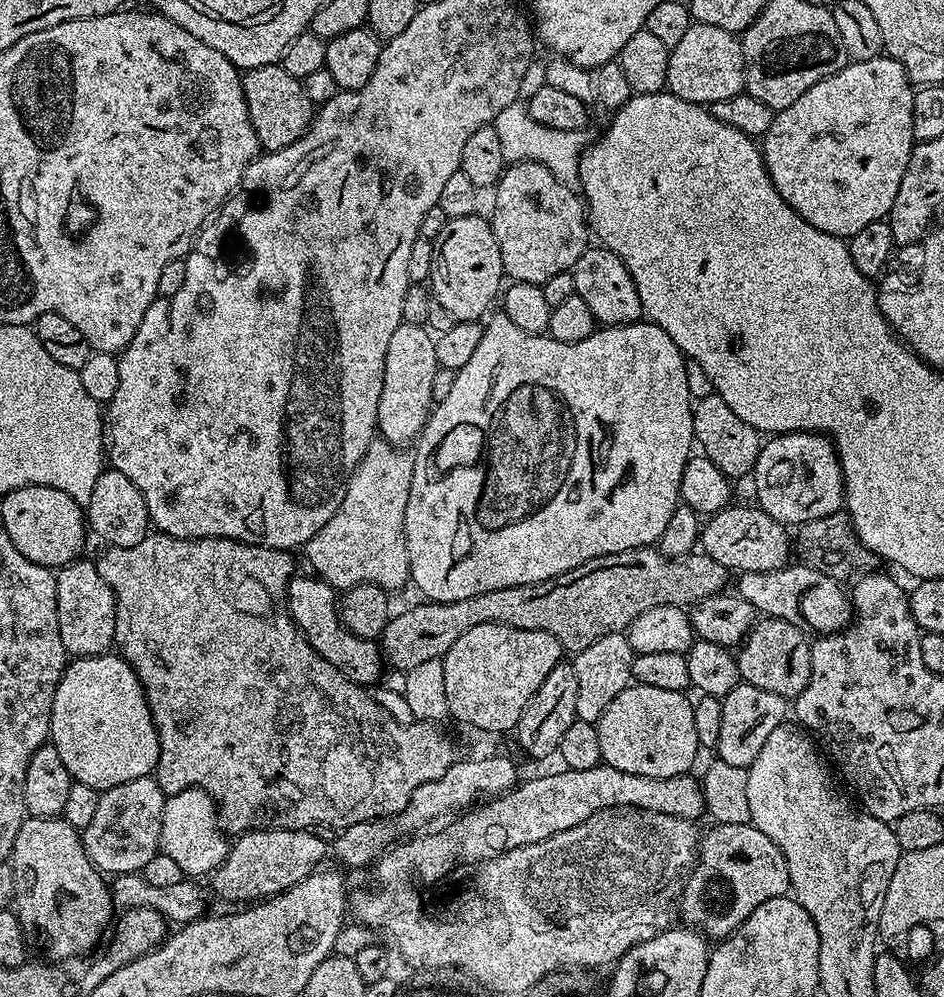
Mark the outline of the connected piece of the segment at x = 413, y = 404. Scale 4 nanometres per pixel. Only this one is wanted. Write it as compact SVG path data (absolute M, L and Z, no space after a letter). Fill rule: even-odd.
M402 322L390 337L386 350L386 370L382 378L382 398L378 398L376 426L379 435L388 443L408 446L424 431L424 424L434 407L432 391L436 388L439 368L433 333L425 325Z

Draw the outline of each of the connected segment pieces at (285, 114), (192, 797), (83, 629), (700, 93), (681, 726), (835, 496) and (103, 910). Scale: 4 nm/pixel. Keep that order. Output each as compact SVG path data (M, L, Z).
M283 63L247 69L242 79L246 110L264 152L277 152L290 146L290 142L298 142L298 138L302 138L302 134L312 127L314 105L310 98L306 98L306 90L301 80L286 74Z
M187 788L165 799L160 846L166 855L178 862L188 878L207 877L228 857L229 837L220 826L215 802L206 792L200 788Z
M91 559L74 560L56 572L56 601L58 634L62 634L62 646L69 657L103 656L113 647L116 596Z
M691 24L678 46L669 51L667 91L686 102L705 106L745 91L744 46L737 33L722 30L722 26Z
M649 684L628 685L610 706L600 715L595 726L598 730L598 746L602 746L600 755L603 763L614 766L614 770L622 770L622 774L642 774L646 778L674 778L687 776L693 771L692 763L696 755L702 752L698 742L698 730L694 726L693 701L683 692L662 690Z
M785 432L771 437L756 459L755 503L785 526L799 526L807 520L826 518L841 511L844 503L844 472L831 440L815 432Z
M62 818L25 819L12 856L19 863L29 863L32 885L27 889L33 894L40 924L48 924L55 939L55 957L91 953L105 939L113 923L114 905L109 881L90 862L78 829Z

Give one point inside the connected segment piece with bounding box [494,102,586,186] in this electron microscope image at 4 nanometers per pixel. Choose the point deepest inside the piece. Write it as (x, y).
(522, 137)

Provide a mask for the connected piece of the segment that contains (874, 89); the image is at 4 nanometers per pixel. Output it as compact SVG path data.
M881 54L869 60L851 61L838 74L830 74L830 78L822 78L798 102L794 102L788 108L779 109L772 117L772 125L768 133L762 137L762 151L764 153L764 165L768 168L770 178L782 194L782 198L794 211L810 226L818 226L826 234L834 234L841 238L850 238L858 234L870 222L878 222L887 217L888 211L894 206L894 198L898 198L898 186L902 182L902 174L906 174L906 166L910 162L910 154L914 147L914 85L909 80L906 70L893 58L887 54Z

